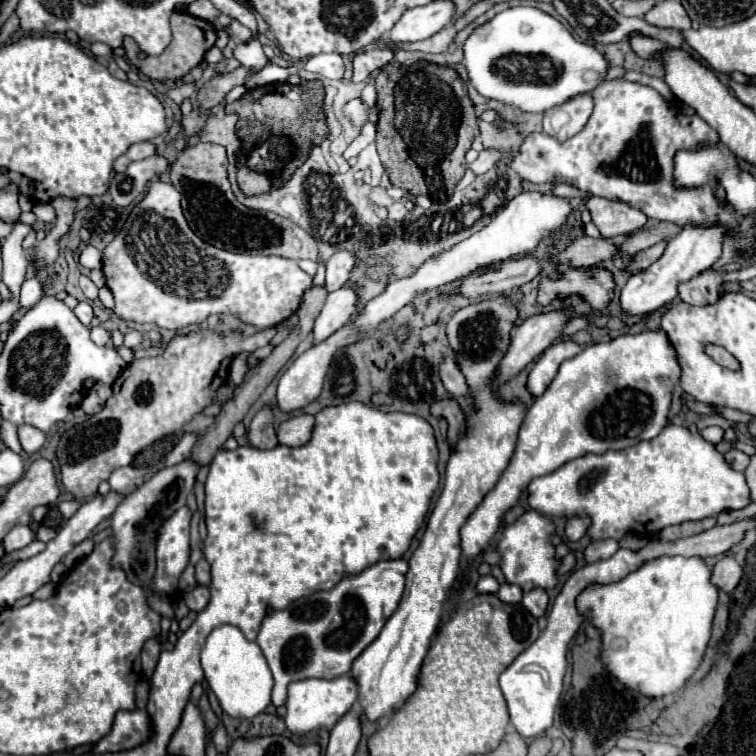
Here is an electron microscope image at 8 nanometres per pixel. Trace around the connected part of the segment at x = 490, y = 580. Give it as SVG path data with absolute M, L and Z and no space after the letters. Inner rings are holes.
M492 575L480 577L476 589L478 589L478 593L496 593L498 591L498 581Z

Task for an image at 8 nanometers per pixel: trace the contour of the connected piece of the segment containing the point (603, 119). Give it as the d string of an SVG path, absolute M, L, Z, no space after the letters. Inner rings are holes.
M624 79L602 81L592 97L594 113L586 127L570 137L570 141L558 143L544 133L532 133L524 139L520 153L510 163L522 179L530 183L570 183L592 195L622 201L652 219L672 221L680 227L686 223L726 223L732 231L738 227L738 219L714 199L710 183L702 187L674 185L674 157L678 151L698 151L720 143L718 133L706 121L698 115L686 121L680 111L666 105L658 91Z

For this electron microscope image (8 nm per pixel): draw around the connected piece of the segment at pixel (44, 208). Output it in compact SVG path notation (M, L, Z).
M34 205L34 209L32 209L34 213L36 213L36 217L40 219L40 221L44 221L44 223L48 223L48 221L54 221L56 219L56 211L52 209L52 205Z

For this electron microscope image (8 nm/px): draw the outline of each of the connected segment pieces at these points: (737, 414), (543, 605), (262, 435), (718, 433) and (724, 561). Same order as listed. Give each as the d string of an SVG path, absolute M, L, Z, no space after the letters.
M716 407L714 411L716 411L718 415L722 415L722 417L726 417L726 419L732 421L732 423L746 423L746 421L752 419L752 415L746 415L746 413L742 413L742 411L728 409L728 407Z
M532 589L532 591L528 591L526 595L524 595L524 599L522 599L522 605L532 613L532 617L542 617L544 613L546 613L546 609L548 609L548 595L546 595L546 591L542 591L542 589Z
M264 405L252 419L248 439L250 445L258 449L274 449L278 445L278 437L274 429L274 413L270 405Z
M706 427L706 429L702 429L702 431L700 431L700 435L702 435L702 437L704 437L708 443L718 445L718 443L722 441L724 429L720 429L720 427Z
M722 557L714 569L712 569L712 585L718 589L718 591L724 591L724 593L732 593L734 587L738 585L742 577L742 567L736 563L734 557Z

